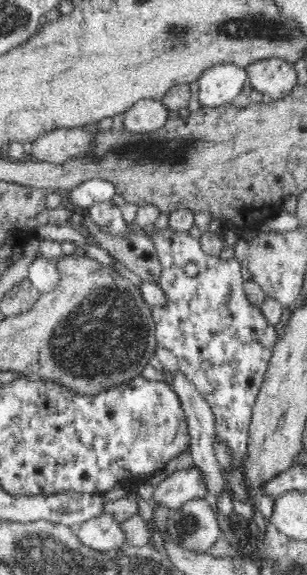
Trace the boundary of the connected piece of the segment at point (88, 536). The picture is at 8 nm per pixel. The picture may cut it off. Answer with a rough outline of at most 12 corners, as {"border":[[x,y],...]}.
{"border":[[106,512],[87,519],[76,535],[88,548],[108,552],[126,533]]}

